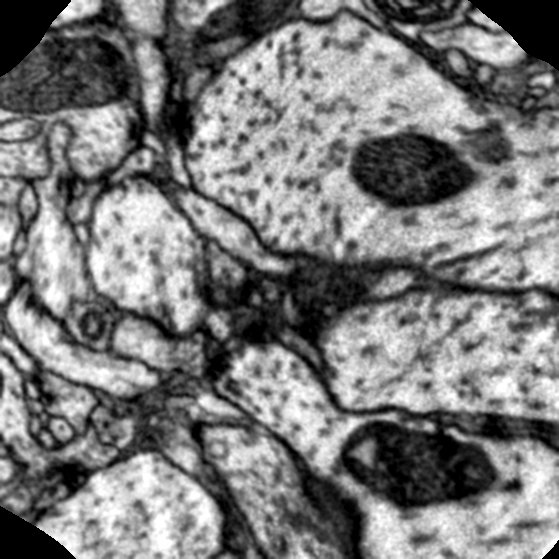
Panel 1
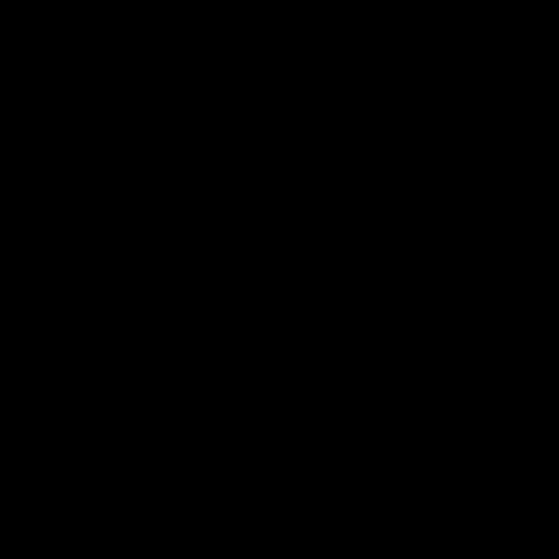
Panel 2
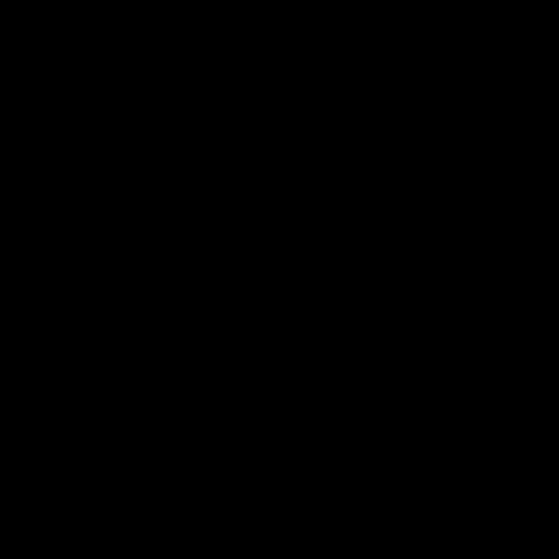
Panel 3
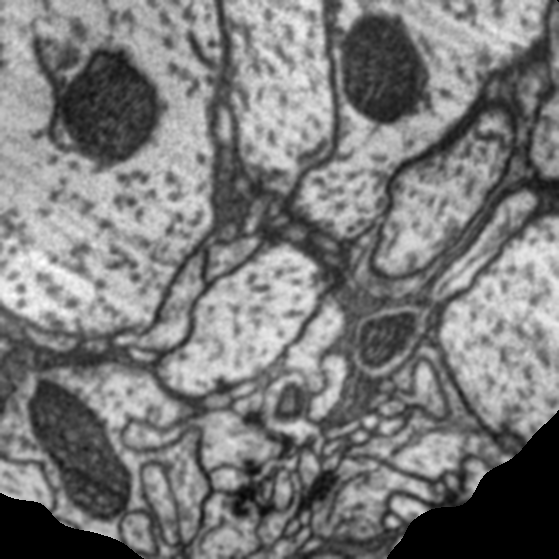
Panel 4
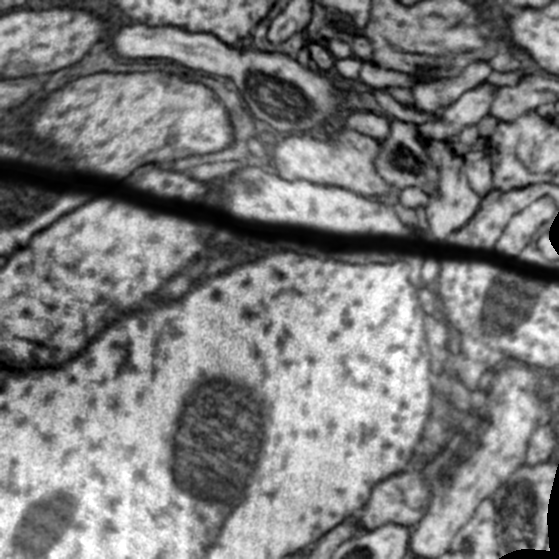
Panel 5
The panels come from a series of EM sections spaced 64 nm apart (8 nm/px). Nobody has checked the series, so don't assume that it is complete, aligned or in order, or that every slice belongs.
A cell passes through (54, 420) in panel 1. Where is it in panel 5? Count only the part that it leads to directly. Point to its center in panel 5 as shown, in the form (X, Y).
(319, 55)

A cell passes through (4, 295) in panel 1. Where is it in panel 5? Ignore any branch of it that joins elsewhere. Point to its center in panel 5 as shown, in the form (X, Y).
(474, 106)

